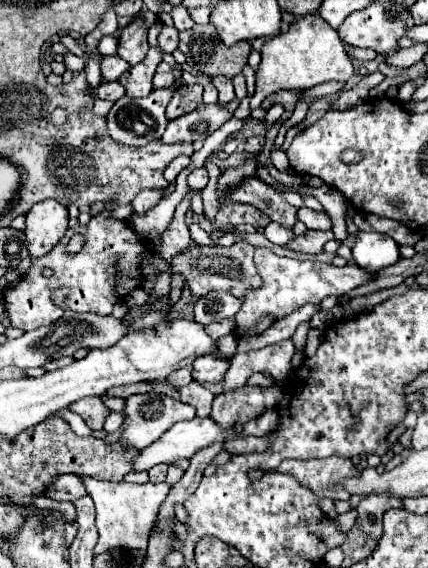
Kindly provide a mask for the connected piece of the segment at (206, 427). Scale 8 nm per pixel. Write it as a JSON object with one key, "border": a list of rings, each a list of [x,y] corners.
{"border":[[[194,417],[194,419],[190,419],[190,421],[180,421],[180,423],[176,423],[176,425],[172,425],[172,429],[168,429],[158,441],[154,441],[152,445],[148,445],[146,449],[140,449],[138,451],[138,455],[134,457],[134,461],[132,461],[132,471],[134,473],[140,473],[140,471],[148,471],[148,469],[152,469],[154,465],[158,465],[158,463],[174,463],[174,461],[178,461],[178,459],[190,459],[198,449],[202,449],[202,447],[206,447],[206,445],[212,445],[214,441],[226,441],[228,437],[234,437],[234,435],[240,435],[240,431],[236,429],[238,425],[234,425],[234,427],[230,427],[230,429],[220,429],[210,417],[206,417],[206,419],[200,419],[200,417]]]}

